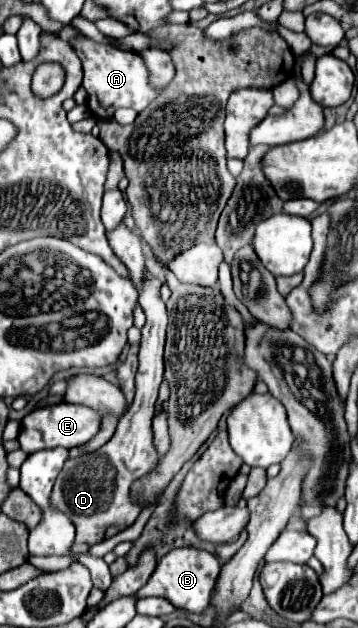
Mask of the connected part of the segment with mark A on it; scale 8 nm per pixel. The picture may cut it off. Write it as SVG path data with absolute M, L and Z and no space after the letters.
M85 36L78 37L78 41L72 41L72 47L78 53L82 67L84 67L82 87L88 93L88 107L100 119L110 119L118 107L130 107L136 113L140 113L164 89L164 87L150 85L150 71L138 53L122 51L122 49L116 49L108 43L106 45L96 43Z

